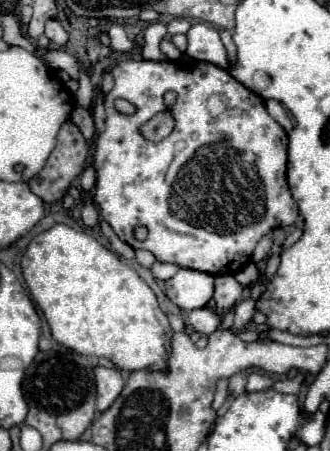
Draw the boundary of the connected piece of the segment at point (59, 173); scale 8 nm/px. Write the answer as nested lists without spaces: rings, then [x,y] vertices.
[[[63,123],[57,135],[57,147],[49,155],[47,165],[29,181],[29,187],[45,203],[63,199],[71,181],[81,175],[89,147],[77,125]]]

